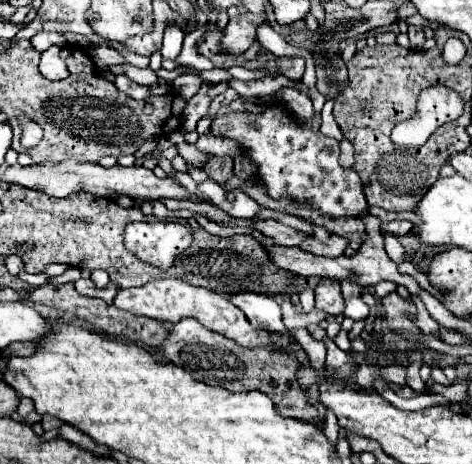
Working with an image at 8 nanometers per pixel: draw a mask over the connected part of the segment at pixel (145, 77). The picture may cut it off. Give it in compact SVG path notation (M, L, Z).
M123 65L123 71L127 73L127 77L139 85L151 85L155 83L155 73L147 67L147 69L139 69L139 67L133 67L133 65Z

